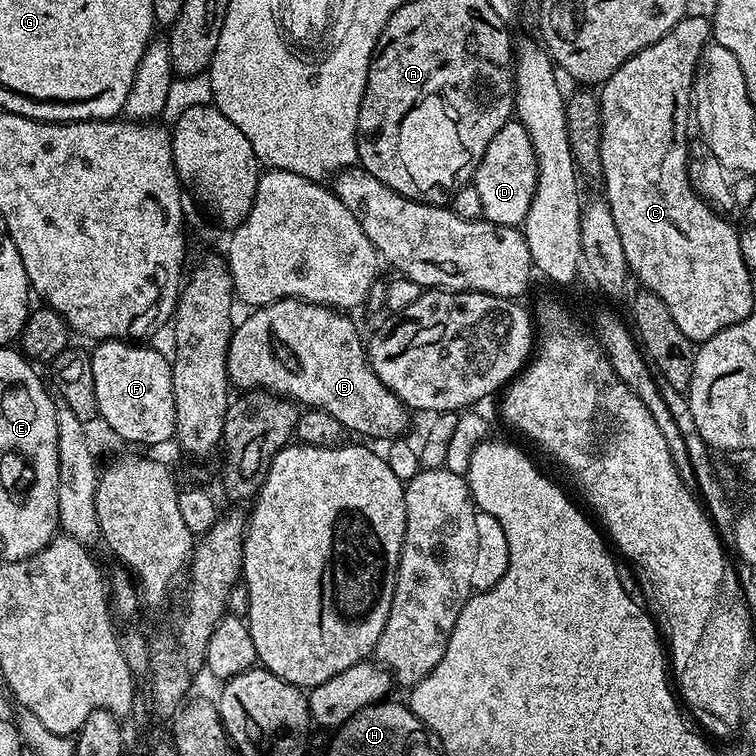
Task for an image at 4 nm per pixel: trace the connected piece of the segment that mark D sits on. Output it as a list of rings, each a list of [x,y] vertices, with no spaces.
[[[509,122],[490,138],[486,154],[475,165],[474,183],[482,197],[483,219],[491,224],[523,225],[536,194],[536,155],[526,130],[518,122]]]

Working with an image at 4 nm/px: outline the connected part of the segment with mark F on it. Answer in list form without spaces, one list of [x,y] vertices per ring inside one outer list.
[[[105,340],[91,349],[99,419],[132,444],[164,444],[176,434],[172,366],[167,355],[139,343]]]

